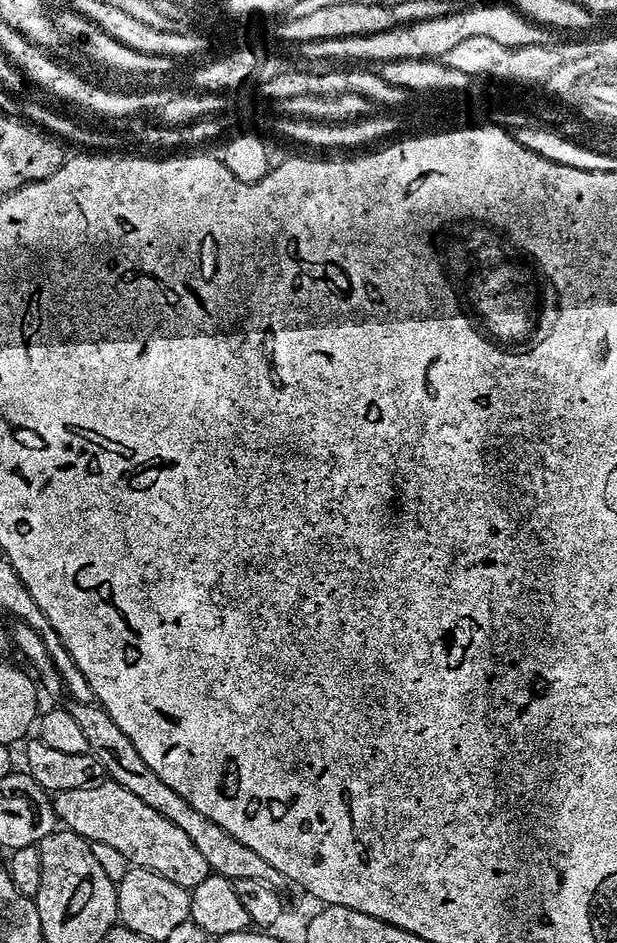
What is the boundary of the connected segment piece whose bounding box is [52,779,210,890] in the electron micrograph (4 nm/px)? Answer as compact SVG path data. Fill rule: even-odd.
M110 779L82 790L57 792L52 805L57 821L67 831L89 842L106 842L106 846L114 846L114 850L119 850L129 865L162 874L162 878L170 878L170 882L189 890L210 874L206 858L202 858L202 853L194 847L190 838L186 838L186 833L178 830L174 822L162 818L162 814L150 810L150 806L146 806L146 802L141 802L135 794L130 794L130 790Z

